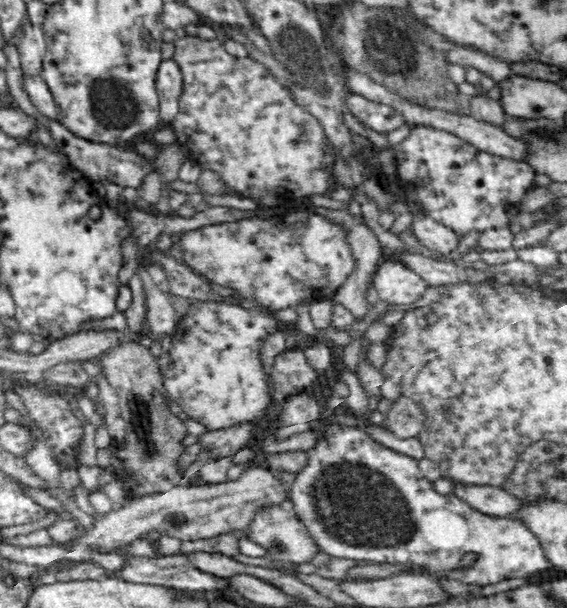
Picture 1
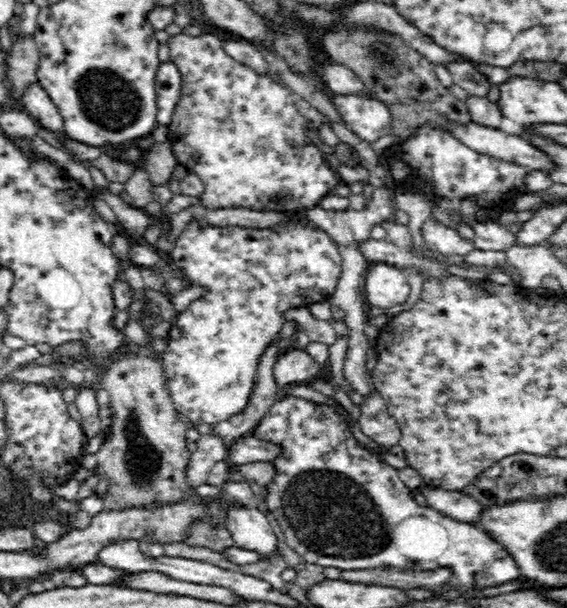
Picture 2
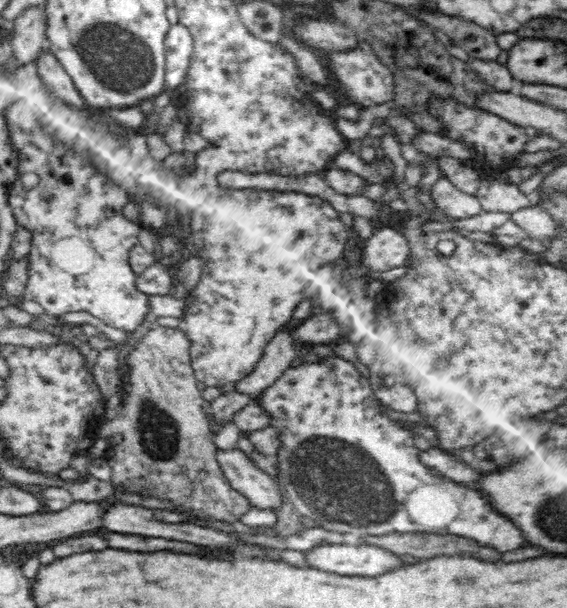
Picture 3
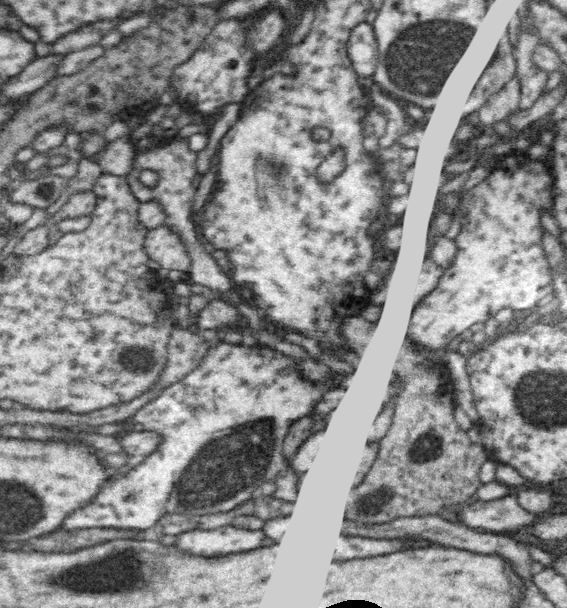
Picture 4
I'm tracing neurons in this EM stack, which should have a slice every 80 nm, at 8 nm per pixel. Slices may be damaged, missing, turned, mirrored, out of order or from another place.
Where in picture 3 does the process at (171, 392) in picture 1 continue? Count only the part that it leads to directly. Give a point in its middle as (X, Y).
(242, 95)

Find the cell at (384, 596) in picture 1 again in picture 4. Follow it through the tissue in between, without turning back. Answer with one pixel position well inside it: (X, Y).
(226, 540)

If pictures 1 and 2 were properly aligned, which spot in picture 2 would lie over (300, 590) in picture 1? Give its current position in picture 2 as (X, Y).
(280, 599)

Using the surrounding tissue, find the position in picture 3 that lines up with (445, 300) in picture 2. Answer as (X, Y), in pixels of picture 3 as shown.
(451, 263)

